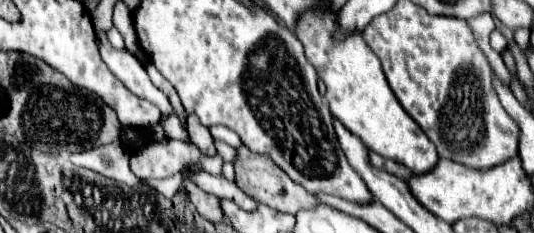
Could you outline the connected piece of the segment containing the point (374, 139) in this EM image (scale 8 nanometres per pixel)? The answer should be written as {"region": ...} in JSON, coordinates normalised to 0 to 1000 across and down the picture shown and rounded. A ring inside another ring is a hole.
{"region":[[[571,77],[571,94],[556,112],[556,163],[564,163],[579,266],[594,283],[594,318],[612,369],[609,421],[624,506],[676,592],[695,652],[751,695],[773,747],[796,747],[796,730],[807,730],[818,704],[815,627],[788,549],[781,558],[781,524],[773,524],[743,438],[713,300],[710,249],[691,215],[676,146],[661,146],[654,180],[631,197],[631,180],[624,180],[624,77]]]}

